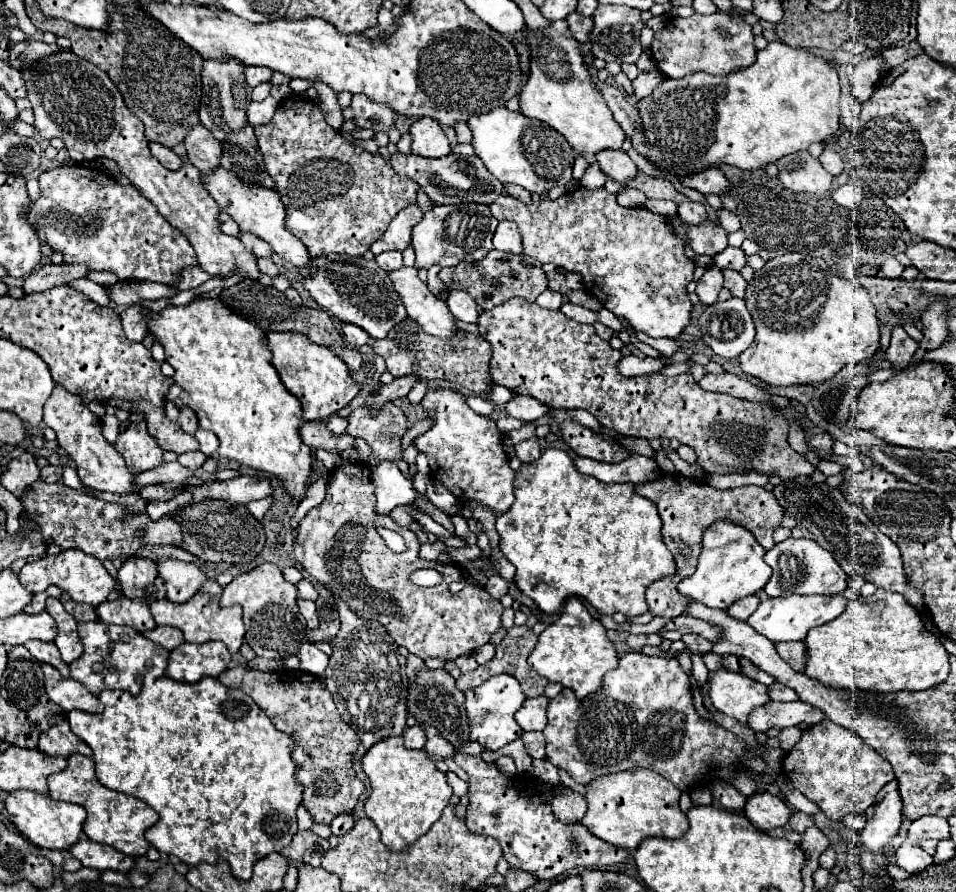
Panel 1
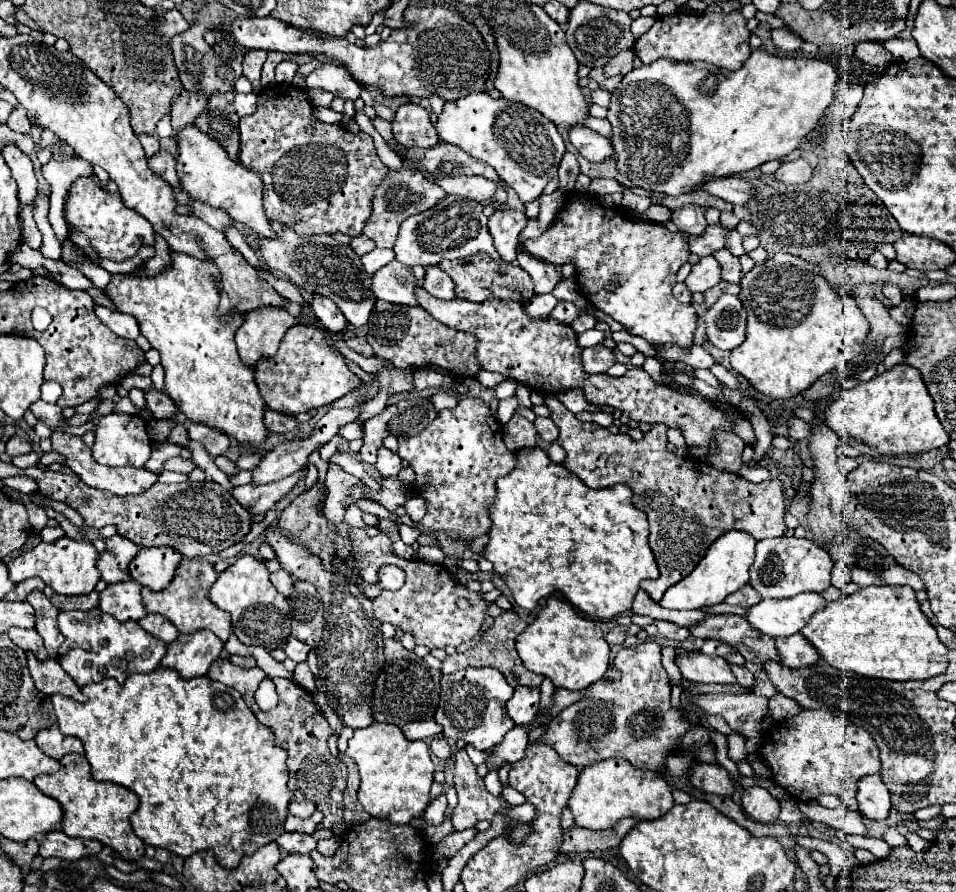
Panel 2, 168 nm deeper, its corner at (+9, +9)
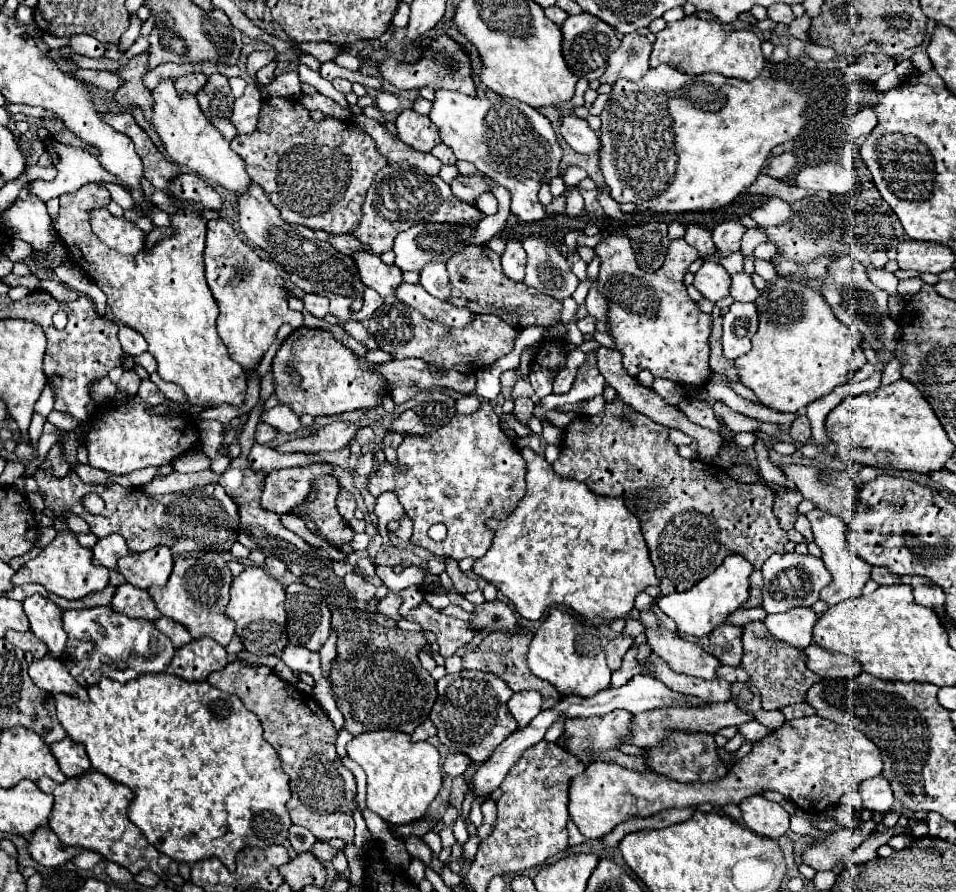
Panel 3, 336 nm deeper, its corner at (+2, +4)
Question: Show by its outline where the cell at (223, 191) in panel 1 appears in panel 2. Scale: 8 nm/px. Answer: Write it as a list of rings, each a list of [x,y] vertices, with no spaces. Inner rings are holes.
[[[187,125],[175,135],[175,147],[177,147],[177,175],[181,179],[181,189],[187,191],[195,201],[203,201],[211,207],[225,209],[235,221],[251,227],[261,237],[273,237],[273,231],[269,229],[269,219],[263,211],[263,183],[257,173],[241,165],[239,161],[233,161],[213,137],[207,133],[201,133],[197,125]]]

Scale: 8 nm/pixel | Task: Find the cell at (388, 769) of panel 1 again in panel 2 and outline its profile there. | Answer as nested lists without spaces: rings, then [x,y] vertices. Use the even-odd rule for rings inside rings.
[[[375,723],[355,731],[355,735],[349,739],[345,755],[351,757],[359,767],[361,787],[357,797],[371,817],[405,825],[413,817],[419,817],[427,807],[435,765],[425,741],[405,739],[397,725]]]

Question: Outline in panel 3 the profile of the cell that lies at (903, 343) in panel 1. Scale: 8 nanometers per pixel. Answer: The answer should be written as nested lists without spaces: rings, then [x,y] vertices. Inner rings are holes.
[[[892,358],[886,366],[884,366],[884,372],[882,372],[882,384],[892,384],[900,378],[900,362],[898,358]]]

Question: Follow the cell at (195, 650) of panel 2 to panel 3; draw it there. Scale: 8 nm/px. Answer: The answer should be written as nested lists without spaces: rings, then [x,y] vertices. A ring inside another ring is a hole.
[[[210,636],[188,642],[178,648],[172,658],[172,672],[184,680],[206,680],[210,672],[216,672],[228,664],[226,648]]]

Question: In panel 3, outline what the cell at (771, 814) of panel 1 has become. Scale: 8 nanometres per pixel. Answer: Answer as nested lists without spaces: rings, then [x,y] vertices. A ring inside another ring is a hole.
[[[756,794],[744,798],[740,808],[742,818],[752,832],[768,838],[780,838],[788,832],[788,812],[780,804]]]

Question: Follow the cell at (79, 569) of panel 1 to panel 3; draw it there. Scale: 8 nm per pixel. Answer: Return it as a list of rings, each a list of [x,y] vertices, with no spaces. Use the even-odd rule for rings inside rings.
[[[62,532],[36,558],[28,560],[12,576],[14,586],[22,586],[22,584],[28,584],[28,582],[42,584],[48,592],[54,592],[56,596],[62,596],[66,600],[78,600],[78,598],[84,598],[90,592],[104,590],[108,586],[108,570],[104,570],[104,566],[92,564],[92,552],[78,544],[76,534]]]

